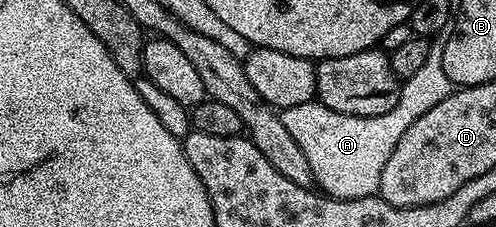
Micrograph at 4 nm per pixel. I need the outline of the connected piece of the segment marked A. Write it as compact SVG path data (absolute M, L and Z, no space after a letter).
M437 37L430 42L427 61L423 61L419 73L402 82L395 109L387 109L387 113L375 117L359 117L335 113L335 109L327 109L314 101L284 108L280 117L283 125L287 125L287 133L291 133L299 149L303 149L314 184L335 199L362 199L378 194L383 165L387 165L387 157L395 153L399 137L403 137L403 133L407 133L407 129L411 129L427 109L435 109L435 105L454 90L455 85L447 77L445 68L445 39Z

